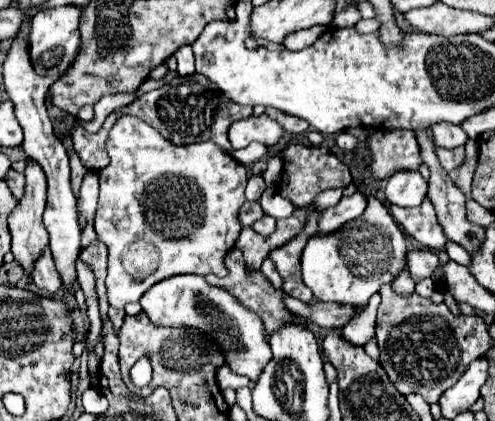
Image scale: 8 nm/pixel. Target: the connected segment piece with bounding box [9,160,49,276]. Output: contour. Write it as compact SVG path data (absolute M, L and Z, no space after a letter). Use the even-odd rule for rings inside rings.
M27 160L27 170L25 170L25 178L27 178L27 186L25 186L25 196L21 198L21 202L17 204L17 208L11 212L9 216L9 230L13 236L13 246L11 252L15 256L15 260L23 266L25 274L31 276L33 272L33 264L35 260L41 256L41 252L47 248L49 238L47 238L47 230L43 226L43 210L45 210L45 190L47 190L47 182L45 182L45 174L43 170L33 162Z

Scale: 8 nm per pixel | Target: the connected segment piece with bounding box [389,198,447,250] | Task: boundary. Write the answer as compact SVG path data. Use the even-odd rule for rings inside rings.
M425 198L423 204L417 208L401 208L401 206L391 204L389 212L397 220L397 224L409 236L421 242L425 248L435 248L435 250L445 248L447 236L443 234L443 228L437 222L437 216L429 198Z

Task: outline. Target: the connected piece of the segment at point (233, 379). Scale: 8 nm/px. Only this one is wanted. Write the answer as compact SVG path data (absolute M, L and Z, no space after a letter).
M221 366L221 368L217 368L217 384L219 384L221 390L225 390L225 388L243 388L243 386L249 384L249 378L247 376L237 376L229 368Z

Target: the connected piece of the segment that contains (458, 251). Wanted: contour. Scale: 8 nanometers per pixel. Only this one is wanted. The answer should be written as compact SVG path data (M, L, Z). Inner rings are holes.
M448 240L447 242L446 253L450 259L458 262L459 264L469 266L471 263L470 254L463 247L451 240Z

